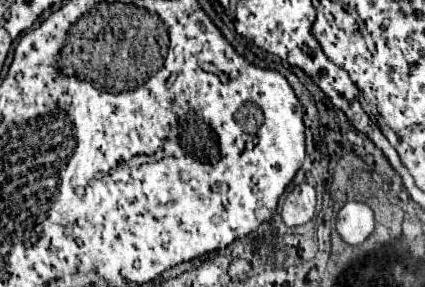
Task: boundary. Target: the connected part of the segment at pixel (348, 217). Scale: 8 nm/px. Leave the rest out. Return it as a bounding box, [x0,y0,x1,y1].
[335,201,375,245]

